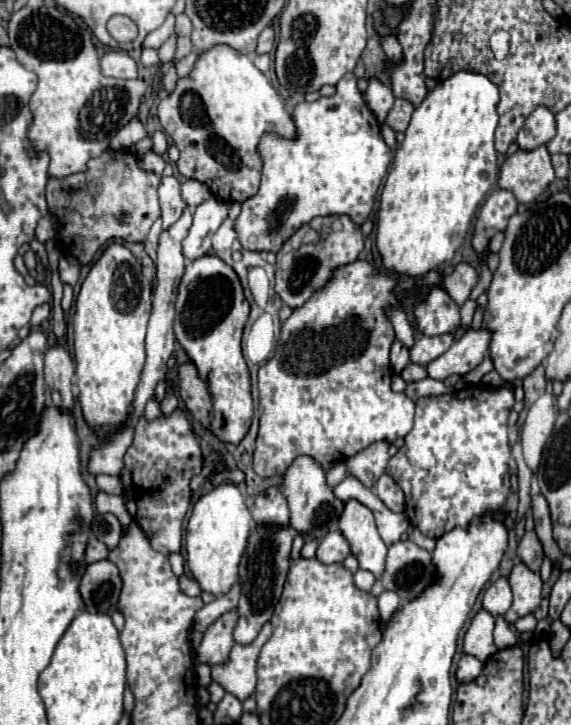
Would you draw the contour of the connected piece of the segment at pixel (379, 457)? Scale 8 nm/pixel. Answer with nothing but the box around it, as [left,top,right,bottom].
[345,441,389,489]

